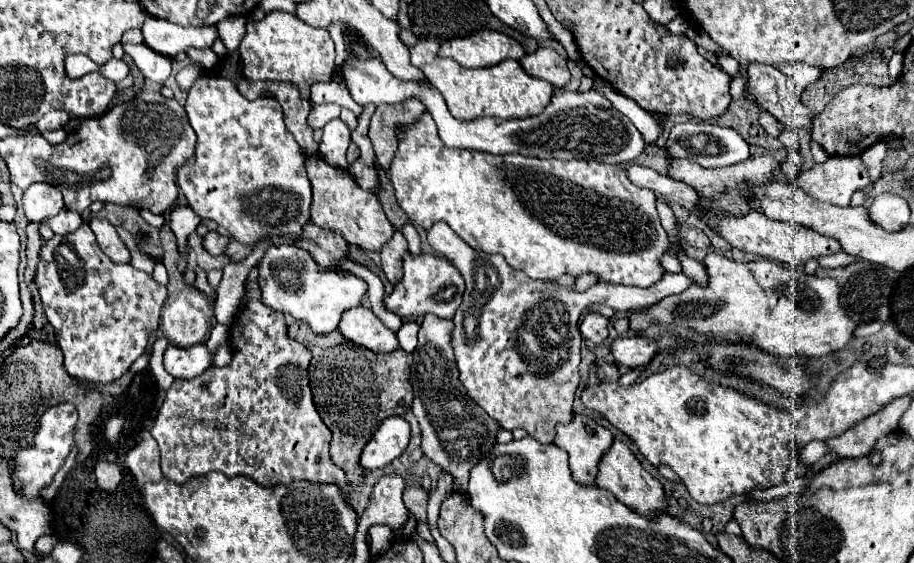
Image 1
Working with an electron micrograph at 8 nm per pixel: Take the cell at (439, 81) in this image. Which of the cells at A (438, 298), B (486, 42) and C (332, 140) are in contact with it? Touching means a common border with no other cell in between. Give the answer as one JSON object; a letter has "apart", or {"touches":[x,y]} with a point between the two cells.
{"A":"apart","B":{"touches":[473,67]},"C":"apart"}

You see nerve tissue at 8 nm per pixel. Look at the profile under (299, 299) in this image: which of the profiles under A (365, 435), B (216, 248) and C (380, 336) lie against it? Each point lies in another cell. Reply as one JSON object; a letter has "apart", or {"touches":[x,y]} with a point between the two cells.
{"A":{"touches":[312,329]},"B":"apart","C":{"touches":[343,313]}}

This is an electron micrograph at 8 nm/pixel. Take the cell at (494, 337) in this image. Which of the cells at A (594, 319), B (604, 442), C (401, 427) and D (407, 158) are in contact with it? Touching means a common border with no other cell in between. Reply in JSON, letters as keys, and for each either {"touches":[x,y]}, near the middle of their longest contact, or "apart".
{"A":{"touches":[580,330]},"B":{"touches":[561,423]},"C":"apart","D":{"touches":[488,252]}}

